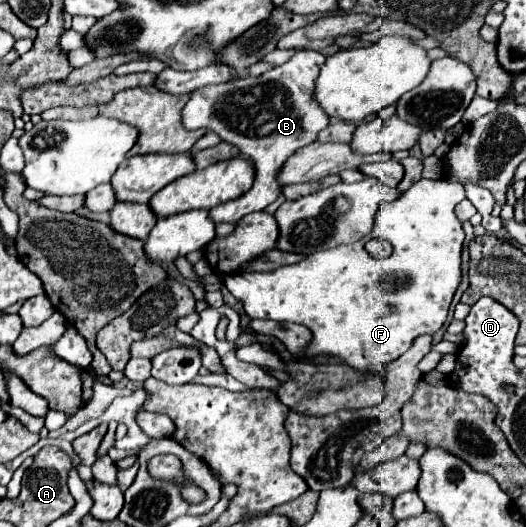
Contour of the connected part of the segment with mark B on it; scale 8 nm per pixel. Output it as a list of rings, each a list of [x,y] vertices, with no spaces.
[[[297,51],[287,63],[277,65],[259,77],[199,87],[199,91],[189,93],[189,101],[181,111],[183,127],[189,131],[205,129],[217,133],[221,141],[239,147],[239,151],[249,157],[257,169],[255,183],[245,195],[209,211],[213,223],[237,223],[247,213],[263,211],[269,203],[273,203],[281,193],[275,175],[285,159],[299,147],[313,143],[317,133],[329,125],[329,117],[313,99],[313,83],[323,61],[325,55],[319,51]]]

